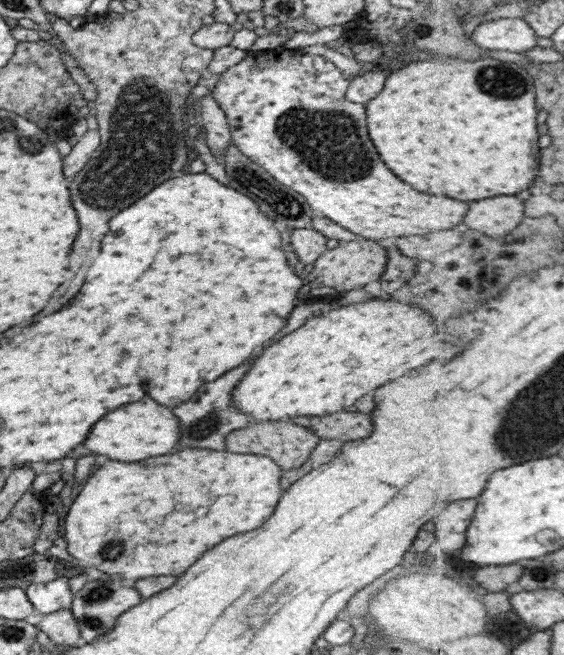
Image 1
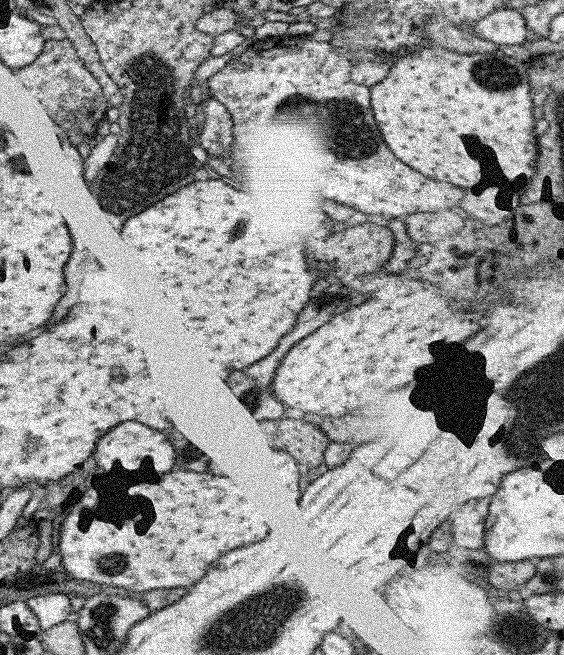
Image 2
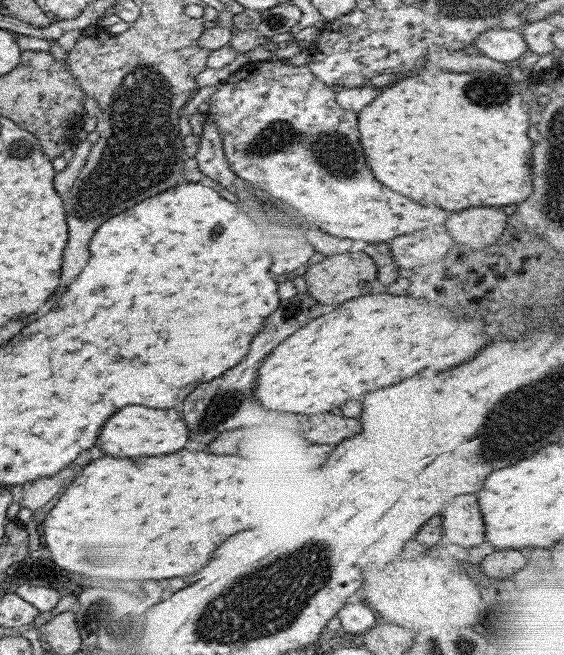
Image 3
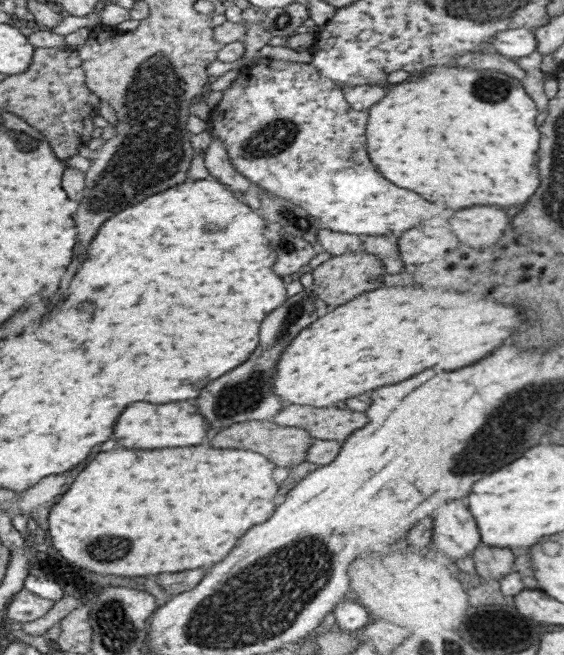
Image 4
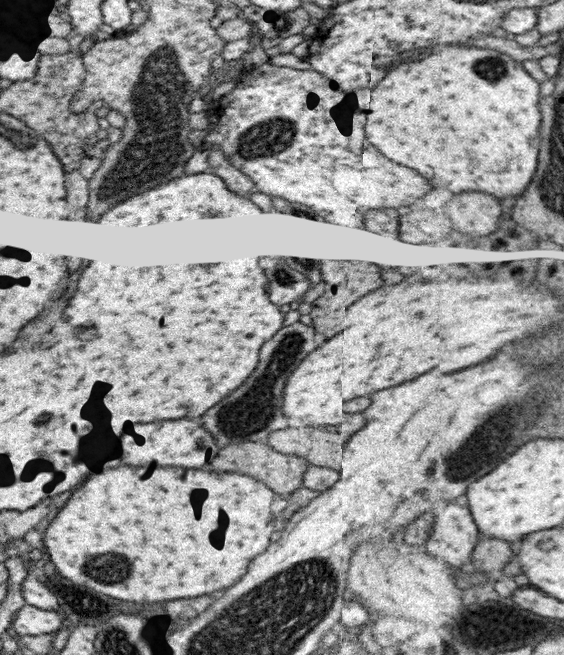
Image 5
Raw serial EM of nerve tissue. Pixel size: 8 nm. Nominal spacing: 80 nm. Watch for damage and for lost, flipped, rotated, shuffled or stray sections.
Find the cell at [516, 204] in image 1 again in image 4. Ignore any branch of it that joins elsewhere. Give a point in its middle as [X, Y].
[482, 227]

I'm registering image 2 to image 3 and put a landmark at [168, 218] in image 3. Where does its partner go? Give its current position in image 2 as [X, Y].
[189, 216]

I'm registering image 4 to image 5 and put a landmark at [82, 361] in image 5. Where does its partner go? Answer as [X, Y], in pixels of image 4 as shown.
[83, 338]

